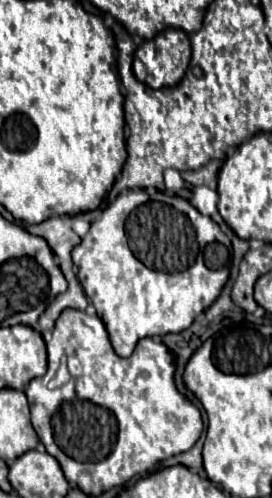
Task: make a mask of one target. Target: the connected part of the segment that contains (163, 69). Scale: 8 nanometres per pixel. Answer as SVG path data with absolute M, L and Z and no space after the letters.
M169 29L167 35L159 33L145 49L137 51L137 57L147 67L145 83L153 89L177 85L191 61L191 43L185 31Z

